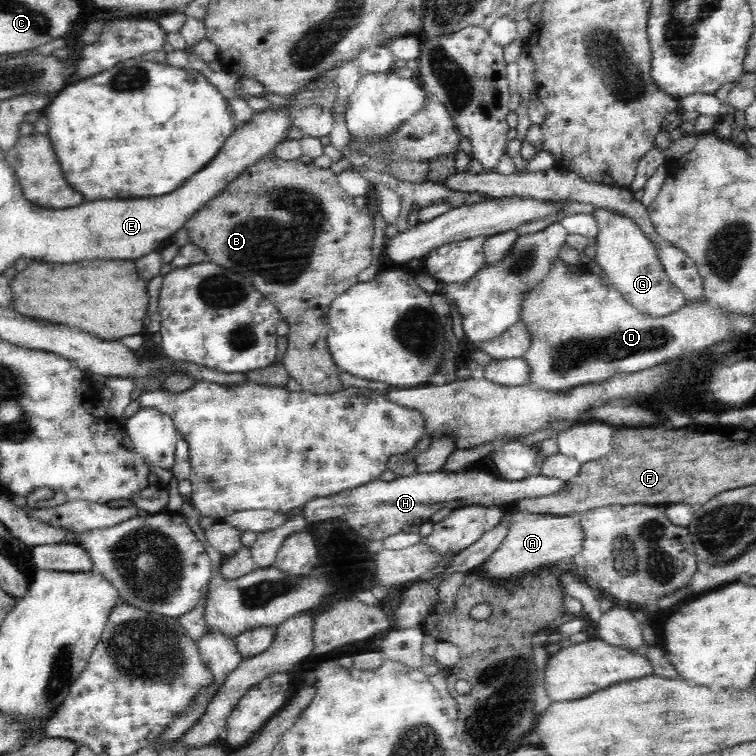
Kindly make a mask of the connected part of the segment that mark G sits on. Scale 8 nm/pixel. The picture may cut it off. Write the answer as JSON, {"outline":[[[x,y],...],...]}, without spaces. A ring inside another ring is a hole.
{"outline":[[[595,209],[599,234],[596,236],[596,263],[602,267],[604,276],[615,284],[616,290],[638,311],[648,316],[668,316],[686,304],[684,295],[671,282],[659,258],[654,241],[628,216],[603,209]]]}

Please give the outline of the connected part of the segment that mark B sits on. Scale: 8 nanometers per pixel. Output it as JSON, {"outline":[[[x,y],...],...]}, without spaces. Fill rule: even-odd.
{"outline":[[[271,149],[264,153],[259,159],[250,164],[248,168],[242,170],[237,174],[234,180],[229,181],[216,197],[213,197],[206,205],[202,206],[185,222],[188,230],[189,241],[192,244],[197,244],[198,248],[202,249],[205,253],[206,260],[218,264],[220,267],[227,268],[229,271],[237,272],[245,276],[253,285],[256,290],[272,301],[282,314],[283,319],[288,326],[290,332],[286,334],[288,339],[288,346],[286,352],[283,354],[282,363],[289,372],[291,378],[294,378],[301,384],[301,387],[310,390],[314,393],[330,393],[334,390],[344,388],[338,380],[338,365],[331,357],[328,350],[327,334],[329,328],[328,316],[332,301],[340,296],[340,293],[346,292],[348,288],[357,283],[356,277],[362,270],[368,268],[372,264],[372,238],[374,236],[374,220],[369,216],[367,207],[356,207],[354,200],[350,197],[344,189],[339,186],[337,175],[330,171],[330,169],[323,169],[314,162],[306,164],[298,159],[296,160],[282,160],[276,156]]]}

